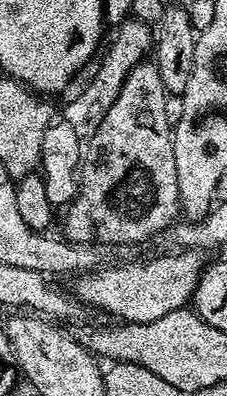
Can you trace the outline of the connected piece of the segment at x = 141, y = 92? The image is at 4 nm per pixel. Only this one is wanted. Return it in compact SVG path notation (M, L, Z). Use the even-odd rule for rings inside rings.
M152 61L138 63L124 81L120 97L112 101L112 109L104 113L100 129L96 129L84 148L78 193L65 208L66 216L62 219L62 231L70 238L67 240L71 244L107 243L110 247L134 247L137 243L156 238L166 226L169 228L179 218L174 136L171 116L170 119L166 116L166 100L168 94L160 81L157 65Z

